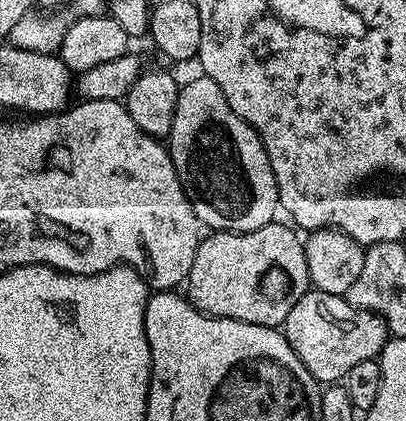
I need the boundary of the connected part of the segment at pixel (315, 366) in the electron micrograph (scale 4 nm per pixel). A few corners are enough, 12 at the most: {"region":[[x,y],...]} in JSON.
{"region":[[316,288],[283,321],[309,375],[342,382],[389,340],[379,314]]}

